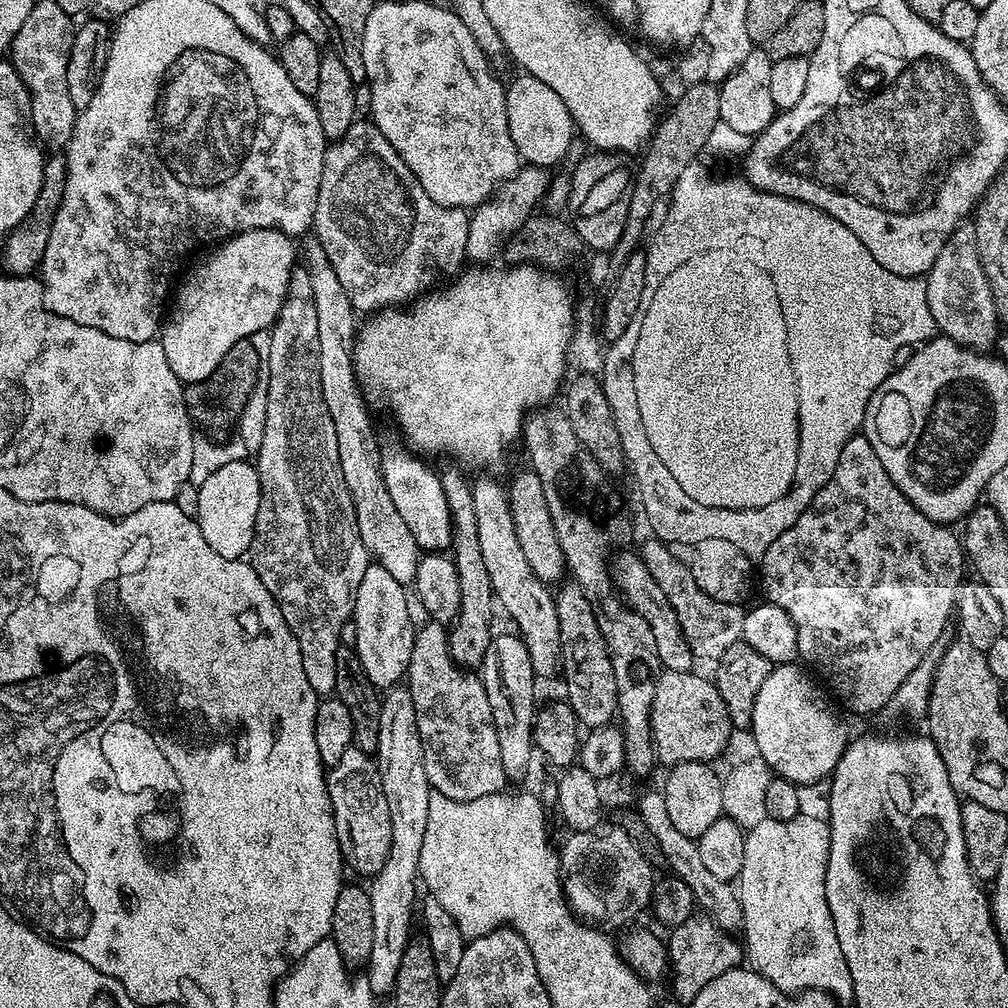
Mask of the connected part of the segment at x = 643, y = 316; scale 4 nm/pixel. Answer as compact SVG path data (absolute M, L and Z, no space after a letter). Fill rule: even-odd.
M694 162L683 174L678 178L676 185L672 187L672 195L670 203L667 205L668 212L665 213L664 220L668 223L666 230L684 230L688 232L688 226L694 226L694 232L704 232L704 222L688 222L688 220L702 220L704 212L726 212L724 220L714 220L714 240L706 240L702 246L692 246L690 250L696 255L689 261L681 261L681 265L677 269L673 269L672 273L667 273L665 277L660 277L656 281L656 286L652 294L645 296L643 302L638 306L635 318L638 322L638 340L624 340L624 356L628 356L628 368L624 366L624 370L618 370L618 384L614 384L614 392L610 398L610 394L606 394L606 398L610 402L610 410L614 414L614 422L618 426L618 434L620 435L620 445L624 451L627 471L632 471L632 476L636 479L636 488L640 491L640 500L644 503L644 512L648 515L648 524L652 527L651 535L655 539L667 541L669 539L668 532L680 532L680 536L684 540L695 542L697 540L725 540L732 542L738 550L745 552L750 558L759 558L764 555L764 551L770 546L770 542L774 542L774 538L778 538L778 534L782 534L782 530L790 530L790 526L794 526L794 522L798 522L798 518L802 514L802 510L806 510L806 506L810 506L810 502L814 498L814 494L818 494L818 490L822 490L822 486L826 486L826 482L834 474L834 466L838 466L838 454L842 454L842 446L846 446L846 442L850 437L857 435L861 431L864 423L864 415L866 414L866 406L870 402L870 398L874 394L874 390L878 390L878 386L882 386L882 382L886 382L886 378L894 371L894 353L901 345L919 346L935 337L938 329L934 322L934 314L930 314L930 302L926 302L926 279L918 276L899 276L898 274L890 274L890 270L886 270L886 266L880 264L874 258L874 254L870 254L870 250L866 250L866 246L858 238L854 238L854 234L850 234L850 230L846 230L846 226L842 226L842 222L838 222L830 214L826 214L822 210L818 210L814 205L806 202L798 202L791 200L785 196L779 196L773 192L763 192L758 190L749 180L736 176L724 176L719 180L716 176L704 176L704 168L700 162ZM776 287L780 288L780 300L783 301L784 315L783 320L778 312L778 304L776 304ZM810 328L814 328L814 332L818 332L818 388L814 388L814 392L802 392L802 418L797 418L797 396L798 390L794 390L794 386L790 382L784 382L781 375L781 341L783 339L784 330L789 331L791 337L792 352L796 352L796 346L800 344L800 340L806 336L806 332L810 332ZM716 506L724 506L723 511L715 510Z

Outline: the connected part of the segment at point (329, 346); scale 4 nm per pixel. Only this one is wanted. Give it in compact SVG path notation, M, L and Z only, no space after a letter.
M308 234L303 237L302 243L302 264L310 274L314 307L318 313L318 378L322 382L322 402L326 402L330 422L334 424L334 434L338 440L338 462L342 466L346 490L350 492L358 534L369 557L380 564L382 570L387 570L394 577L394 582L412 586L416 583L422 550L414 542L414 534L410 534L406 522L402 522L386 490L380 469L381 447L376 444L376 432L372 429L368 410L364 406L365 397L356 382L352 347L356 344L358 313L350 298L346 298L346 290L342 290L342 282L338 282L338 274L334 274L330 260L326 258L326 250L322 250L322 242L315 235Z

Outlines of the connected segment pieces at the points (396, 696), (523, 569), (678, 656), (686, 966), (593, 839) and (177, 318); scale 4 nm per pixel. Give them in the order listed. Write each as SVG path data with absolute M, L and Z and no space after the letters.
M397 686L395 688L389 688L383 693L381 699L381 713L378 719L378 746L374 753L374 759L376 761L376 769L380 775L380 781L382 782L382 790L386 794L386 806L390 806L390 854L386 858L386 866L382 866L382 870L377 876L371 877L370 887L368 888L368 897L370 898L370 910L374 914L374 950L370 954L368 963L366 965L366 979L368 985L372 988L372 991L377 994L391 993L395 986L395 975L398 974L398 966L402 961L402 954L406 950L410 941L410 934L408 930L412 926L412 907L417 907L418 896L416 900L416 884L418 888L418 877L420 874L420 855L422 854L422 838L426 836L426 817L430 814L430 794L432 793L432 786L428 783L426 778L426 766L424 765L424 751L422 750L422 738L418 734L418 718L414 714L414 698L410 698L407 687Z
M480 478L476 482L474 480L471 489L478 527L478 546L481 547L486 572L490 575L493 595L518 626L516 630L527 648L533 675L542 680L555 672L557 675L560 668L561 623L558 622L555 597L523 557L509 509L507 491L502 484L499 485L490 478Z
M635 551L624 552L621 556L613 555L610 560L612 583L628 607L639 616L646 618L650 630L654 630L654 642L658 645L658 658L661 665L670 672L691 672L694 668L694 657L686 638L682 634L682 626L678 622L676 611L662 594L662 586L646 570L644 561Z
M694 914L682 926L671 929L667 937L668 963L672 976L672 992L681 1002L694 999L698 990L706 986L706 982L714 982L718 974L726 974L726 970L741 967L745 959L741 941L735 935L719 928L713 920L703 914Z
M601 826L594 830L585 832L574 832L567 837L564 849L559 849L560 874L564 885L564 899L568 902L568 907L576 913L579 919L593 925L603 926L605 929L623 929L627 920L632 920L640 911L649 907L652 899L652 886L654 883L654 866L634 846L630 834L626 830L615 826Z
M277 228L237 232L213 247L216 249L208 260L185 278L158 333L162 350L166 350L166 362L181 384L187 386L210 378L234 342L271 329L282 310L290 274L298 260L297 249L295 252L292 244L293 237Z

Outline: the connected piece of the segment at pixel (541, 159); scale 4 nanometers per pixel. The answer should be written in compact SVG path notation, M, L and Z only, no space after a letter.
M522 72L507 85L507 125L521 159L531 167L554 168L576 136L575 124L562 98L541 79Z

